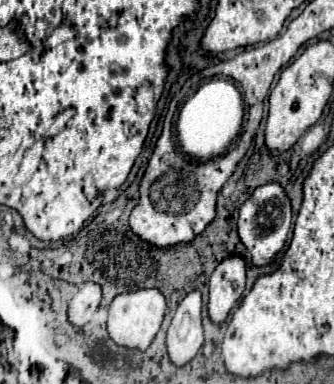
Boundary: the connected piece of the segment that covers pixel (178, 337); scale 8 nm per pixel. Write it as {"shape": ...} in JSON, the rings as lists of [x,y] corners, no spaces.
{"shape":[[[190,291],[178,305],[168,327],[168,355],[176,367],[188,365],[204,343],[202,335],[202,299],[198,291]]]}

